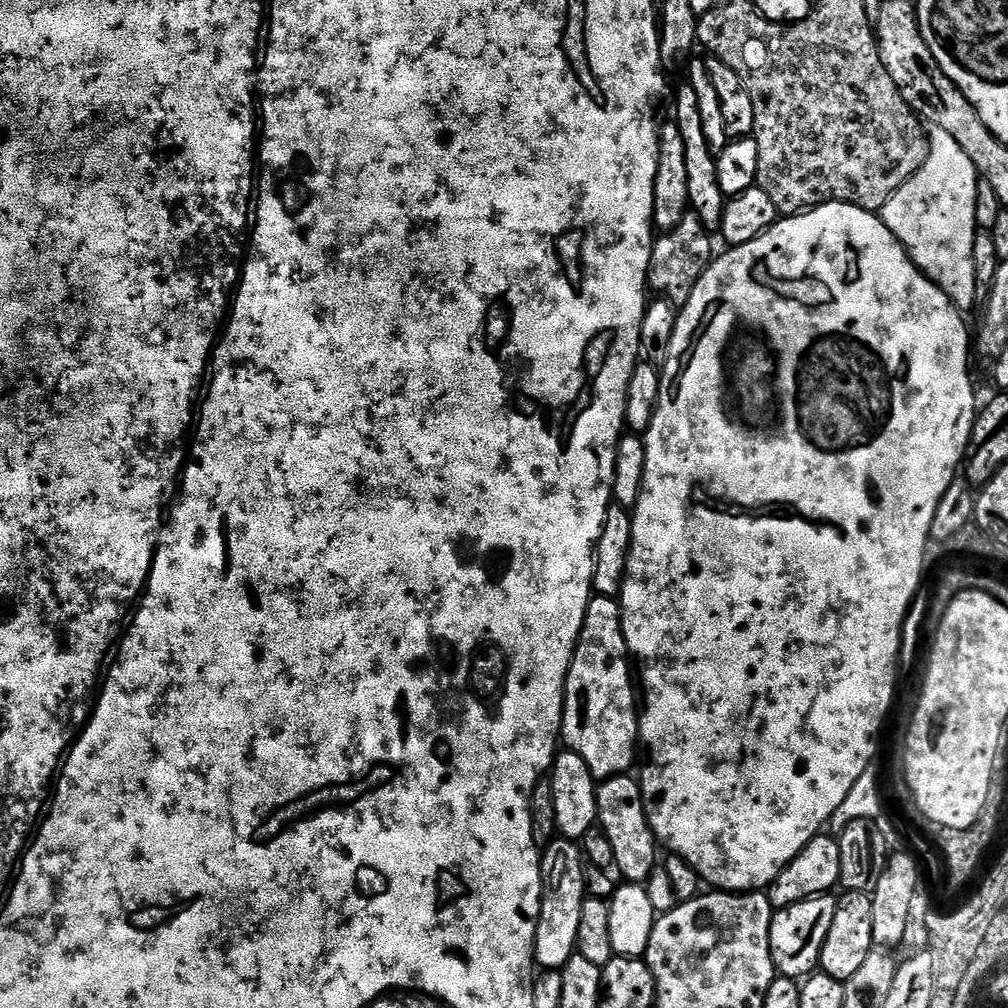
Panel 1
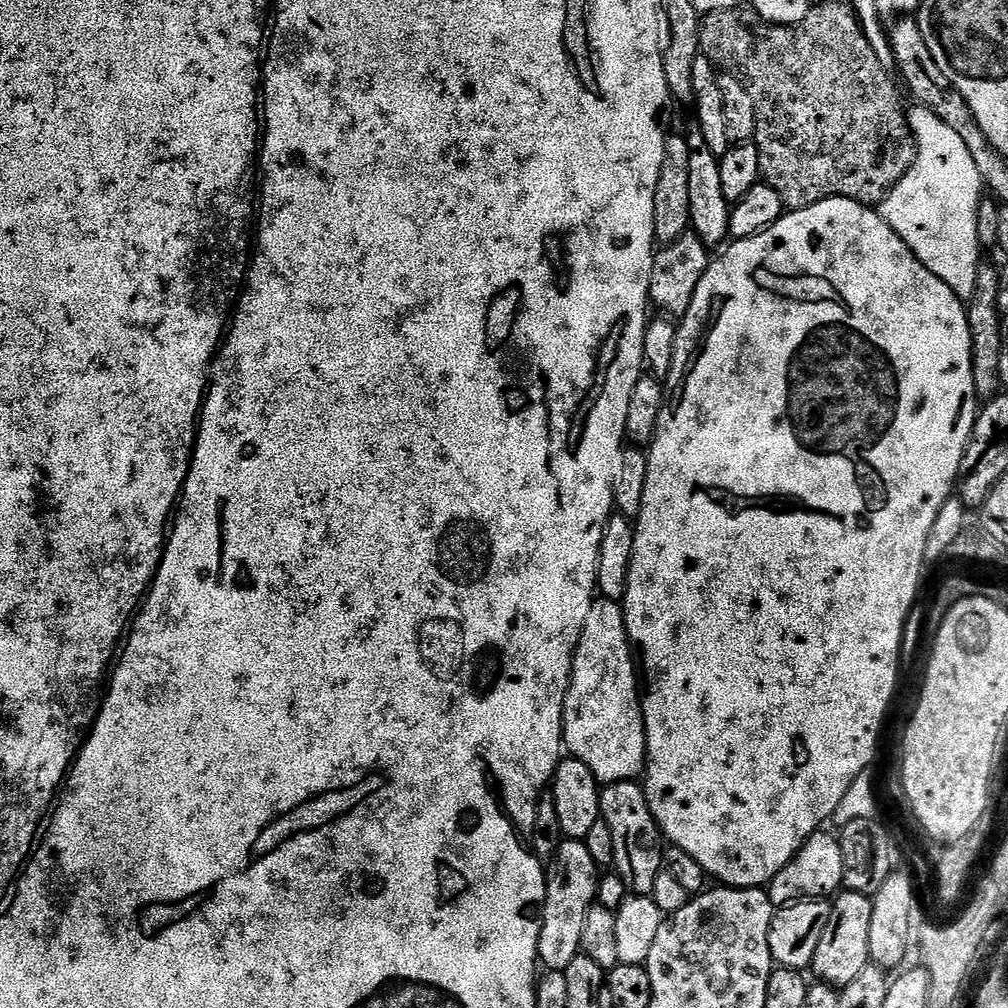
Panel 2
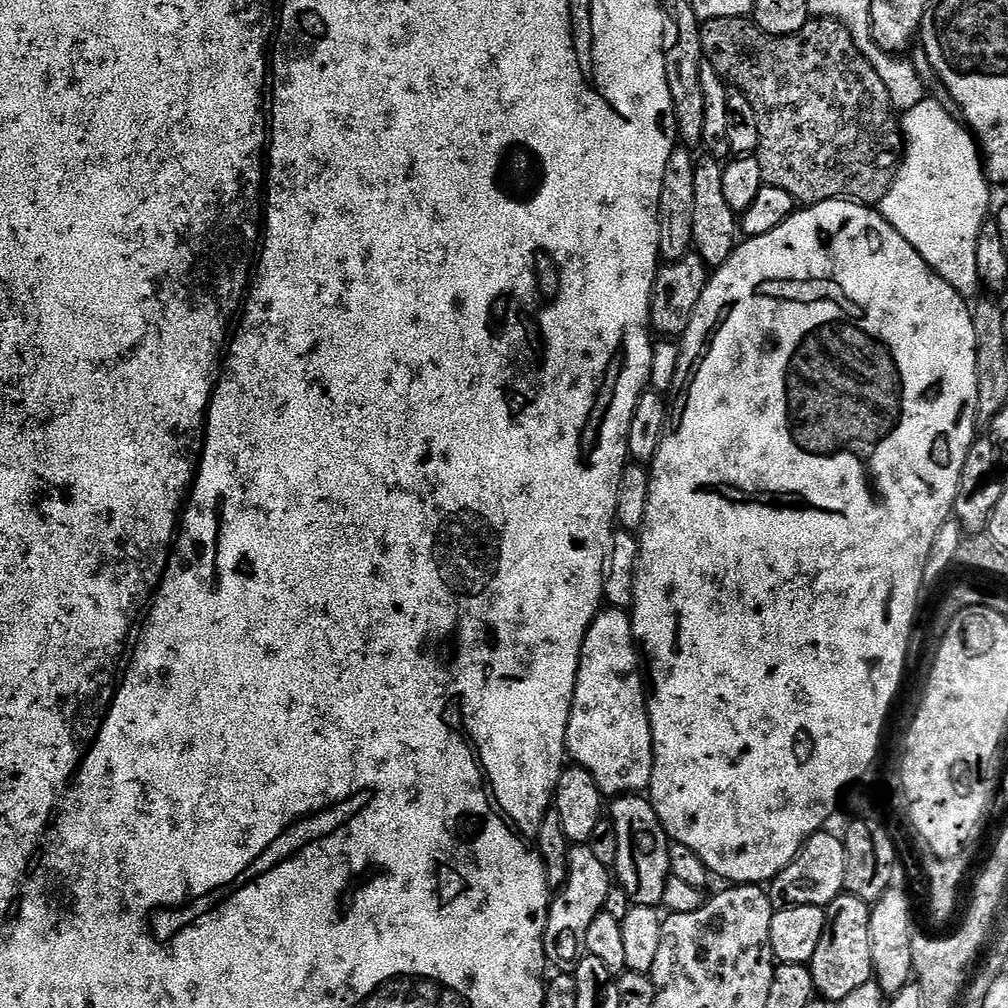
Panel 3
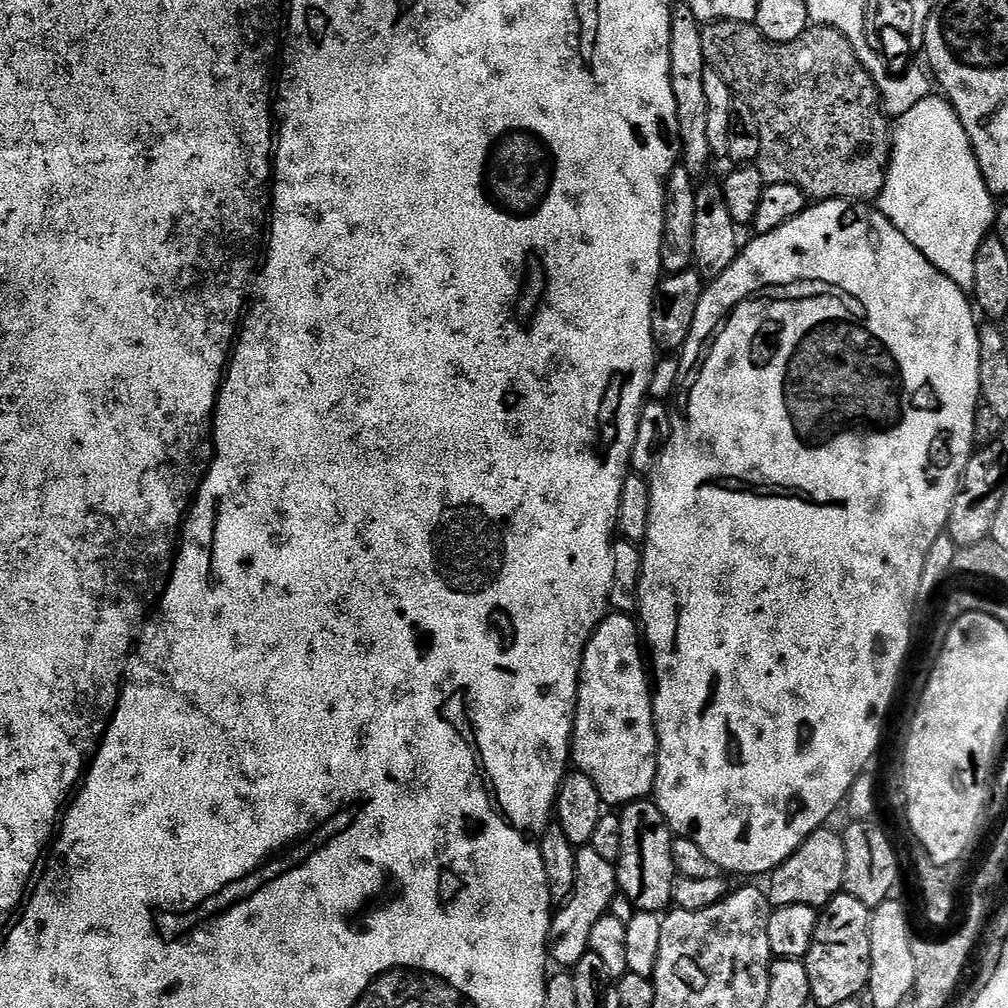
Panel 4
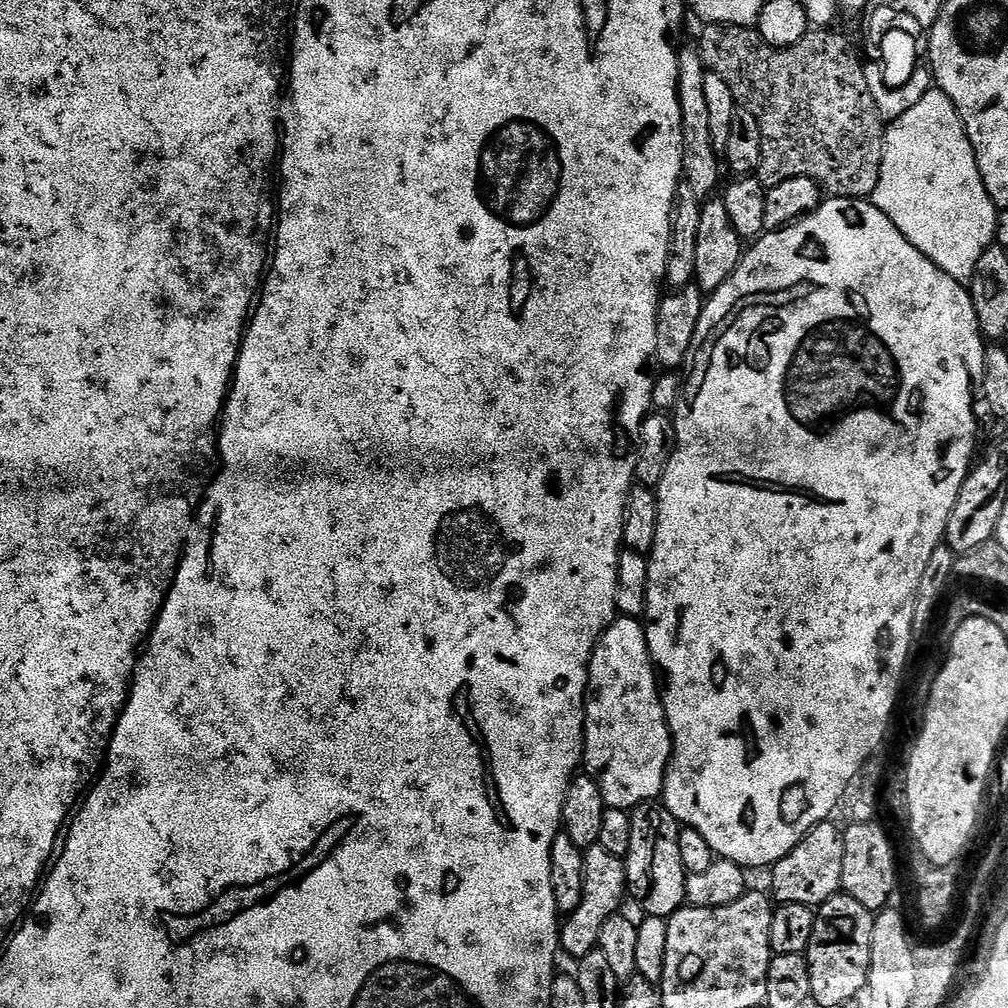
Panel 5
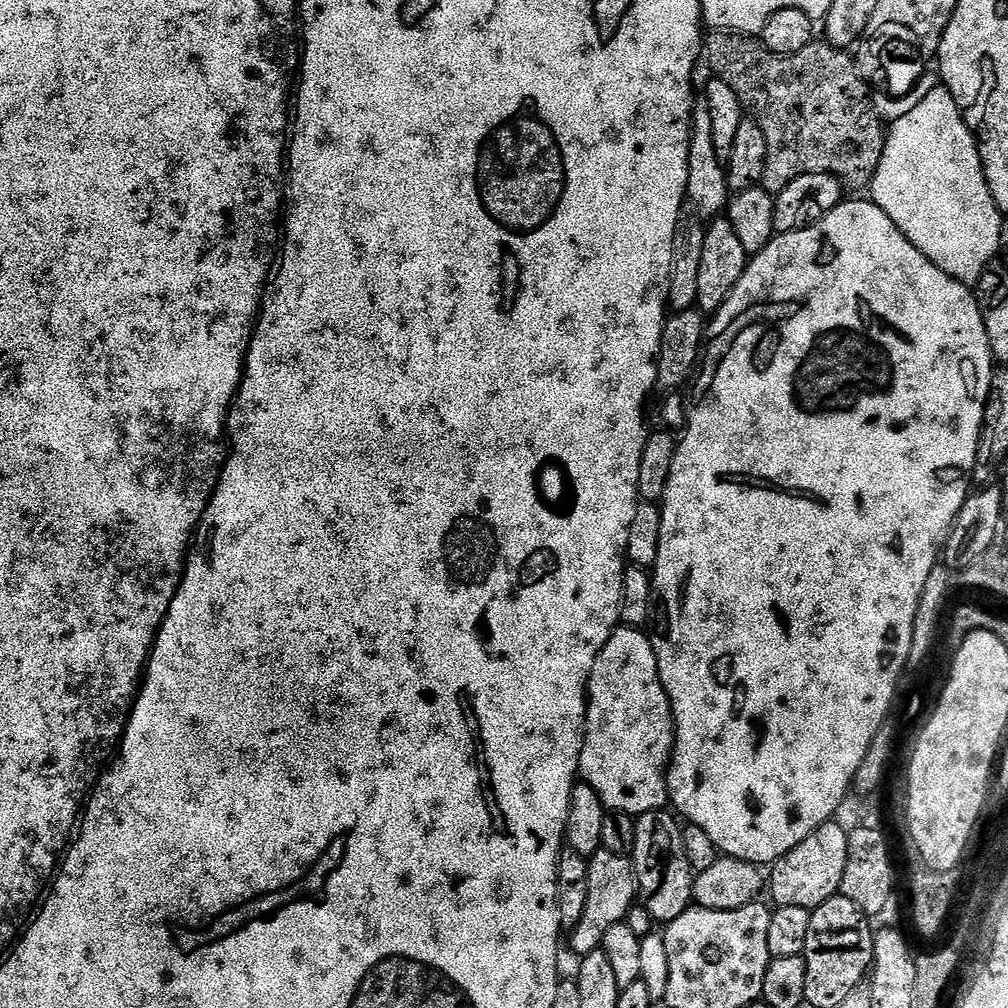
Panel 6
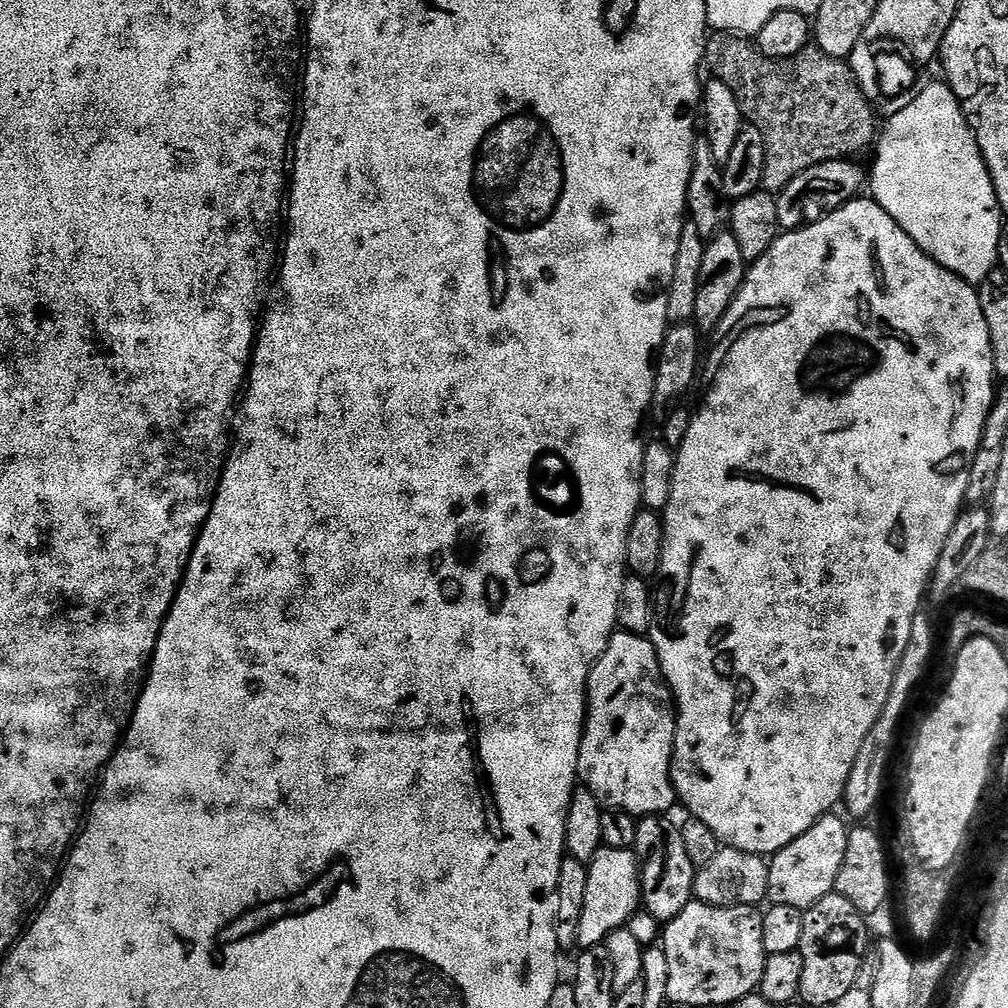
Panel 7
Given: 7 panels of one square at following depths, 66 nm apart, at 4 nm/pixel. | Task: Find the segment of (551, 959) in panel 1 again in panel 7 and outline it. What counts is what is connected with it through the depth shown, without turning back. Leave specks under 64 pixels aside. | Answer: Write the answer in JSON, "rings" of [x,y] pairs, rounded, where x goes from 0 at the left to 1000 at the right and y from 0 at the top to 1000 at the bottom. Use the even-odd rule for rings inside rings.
{"rings":[[[596,839],[591,850],[583,857],[581,895],[577,899],[577,911],[571,920],[572,938],[576,941],[598,938],[605,926],[622,918],[636,897],[635,858],[630,844]]]}

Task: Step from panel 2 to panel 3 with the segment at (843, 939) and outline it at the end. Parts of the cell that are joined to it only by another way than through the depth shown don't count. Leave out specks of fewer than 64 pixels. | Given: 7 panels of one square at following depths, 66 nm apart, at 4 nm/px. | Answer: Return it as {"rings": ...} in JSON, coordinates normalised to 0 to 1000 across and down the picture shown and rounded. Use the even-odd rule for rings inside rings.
{"rings":[[[834,887],[831,891],[827,891],[827,895],[821,897],[817,910],[819,919],[815,923],[815,931],[812,934],[812,942],[808,942],[808,950],[804,959],[810,979],[810,988],[818,994],[828,994],[841,989],[844,984],[851,982],[851,978],[866,975],[865,936],[863,935],[865,902],[855,891]]]}

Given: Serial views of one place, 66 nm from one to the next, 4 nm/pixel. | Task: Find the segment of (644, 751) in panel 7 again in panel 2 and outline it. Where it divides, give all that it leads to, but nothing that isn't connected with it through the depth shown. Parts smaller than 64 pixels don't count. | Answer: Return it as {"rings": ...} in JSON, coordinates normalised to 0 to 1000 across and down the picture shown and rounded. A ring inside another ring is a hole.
{"rings":[[[588,594],[585,609],[581,609],[577,633],[567,654],[567,672],[560,697],[560,741],[566,753],[575,754],[585,760],[585,768],[589,768],[589,772],[597,780],[622,774],[634,775],[639,769],[643,741],[639,723],[637,683],[633,678],[633,659],[629,654],[628,640],[623,634],[619,605],[612,596]]]}

